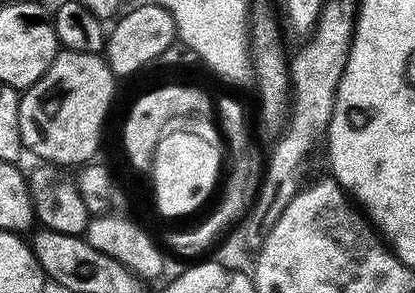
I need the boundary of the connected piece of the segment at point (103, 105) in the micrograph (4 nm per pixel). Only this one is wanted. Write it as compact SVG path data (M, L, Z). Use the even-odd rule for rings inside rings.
M61 50L54 57L50 69L34 85L26 88L20 95L18 109L18 129L23 150L37 155L37 160L72 169L75 163L84 165L93 158L100 147L100 134L104 131L104 118L112 107L116 95L117 76L113 75L107 58L103 54L74 53Z

